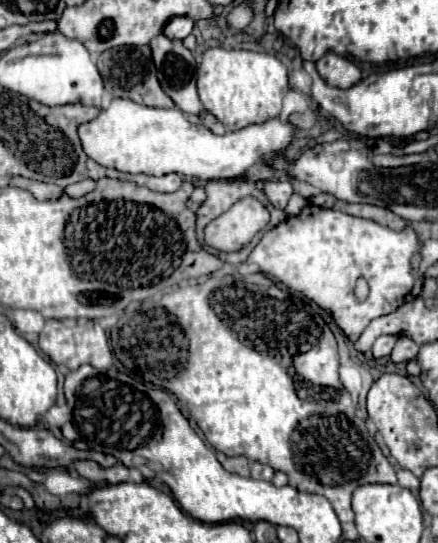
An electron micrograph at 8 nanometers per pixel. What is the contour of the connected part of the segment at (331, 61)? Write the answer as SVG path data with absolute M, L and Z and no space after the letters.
M331 50L321 60L317 60L317 70L325 78L325 82L339 88L353 86L361 78L361 70L353 60Z

